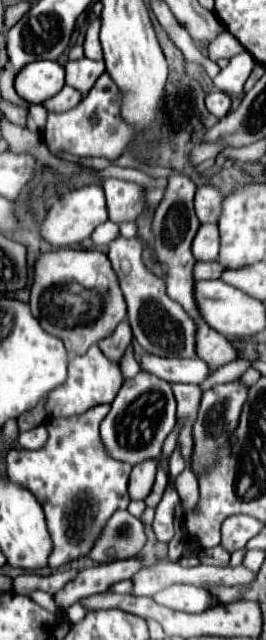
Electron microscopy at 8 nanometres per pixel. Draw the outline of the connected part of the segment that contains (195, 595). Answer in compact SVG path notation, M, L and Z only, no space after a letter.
M173 584L173 586L157 592L153 596L153 600L171 610L189 612L189 614L199 614L217 604L217 600L213 600L209 596L209 592L205 592L205 588L189 586L189 584Z

